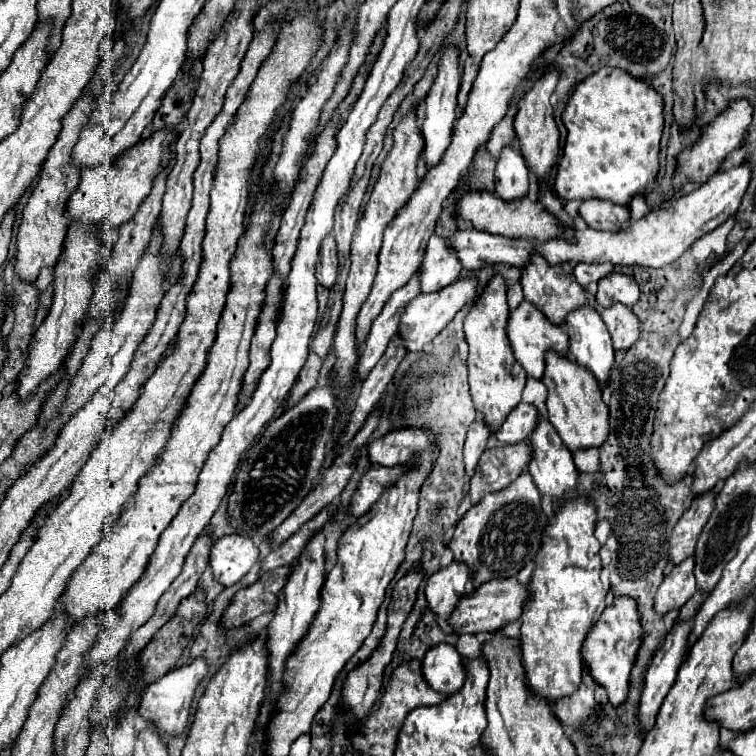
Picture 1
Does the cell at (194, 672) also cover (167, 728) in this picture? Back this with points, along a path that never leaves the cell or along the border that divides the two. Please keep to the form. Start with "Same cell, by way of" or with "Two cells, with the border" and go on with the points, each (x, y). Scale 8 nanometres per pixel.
Same cell, by way of (174, 699)

